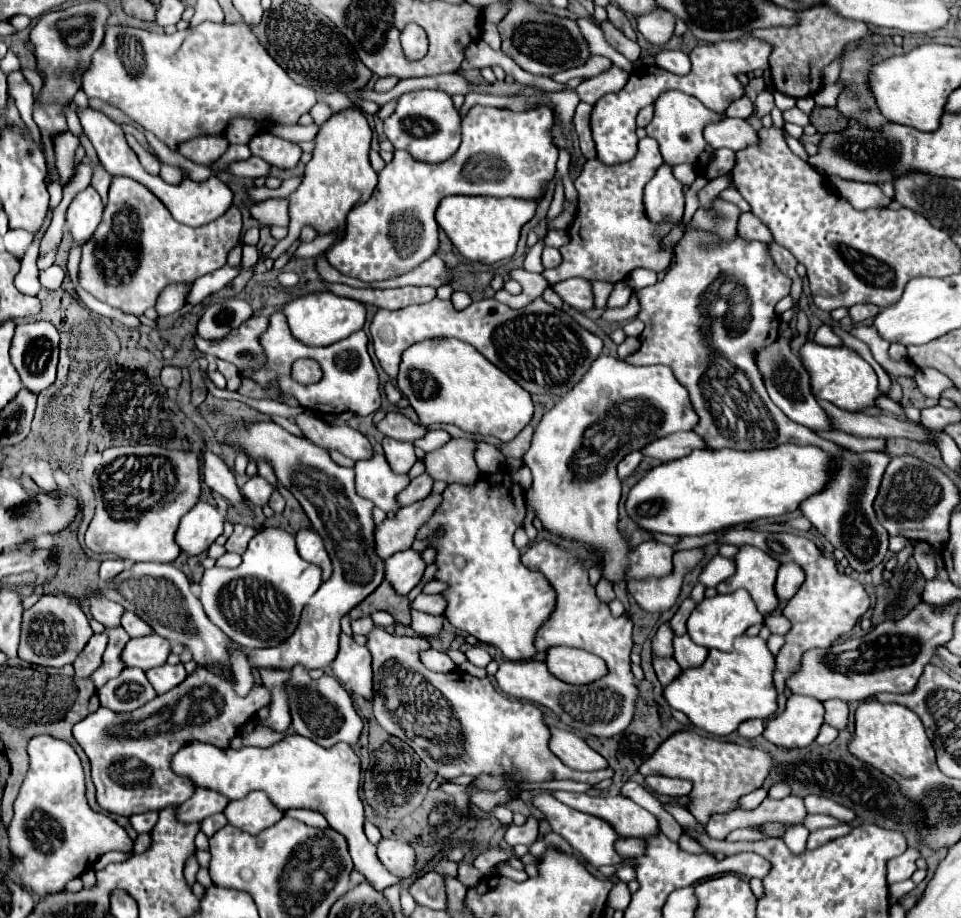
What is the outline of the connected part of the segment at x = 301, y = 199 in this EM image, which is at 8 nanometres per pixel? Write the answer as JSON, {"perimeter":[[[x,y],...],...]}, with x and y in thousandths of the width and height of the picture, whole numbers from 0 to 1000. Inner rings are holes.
{"perimeter":[[[367,114],[353,123],[347,123],[328,147],[328,162],[324,175],[317,180],[317,191],[313,202],[301,212],[301,256],[288,265],[280,276],[282,282],[288,282],[290,276],[303,269],[311,258],[315,245],[326,245],[334,256],[359,245],[361,232],[380,219],[384,219],[390,202],[392,188],[386,184],[384,164],[386,164],[386,138],[376,117]]]}

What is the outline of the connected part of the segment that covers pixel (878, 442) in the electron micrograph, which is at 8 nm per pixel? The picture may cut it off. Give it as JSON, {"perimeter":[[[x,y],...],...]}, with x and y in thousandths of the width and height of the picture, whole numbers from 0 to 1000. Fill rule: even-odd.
{"perimeter":[[[848,469],[853,476],[867,480],[876,487],[887,491],[919,491],[922,487],[922,478],[919,477],[894,477],[875,469]]]}

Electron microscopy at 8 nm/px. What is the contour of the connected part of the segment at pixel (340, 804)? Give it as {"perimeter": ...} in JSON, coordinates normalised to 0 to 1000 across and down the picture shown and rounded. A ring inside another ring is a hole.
{"perimeter":[[[305,801],[297,803],[292,812],[278,816],[272,814],[251,814],[251,816],[228,816],[220,809],[197,807],[180,825],[178,838],[182,844],[195,846],[203,857],[222,859],[236,868],[238,873],[255,868],[259,862],[276,862],[284,877],[290,881],[330,881],[342,894],[342,899],[361,914],[363,931],[369,944],[380,953],[380,958],[392,968],[415,962],[415,955],[405,951],[390,931],[390,920],[382,916],[378,907],[378,875],[374,870],[374,827],[363,812],[351,809],[344,816],[322,807],[319,803]]]}

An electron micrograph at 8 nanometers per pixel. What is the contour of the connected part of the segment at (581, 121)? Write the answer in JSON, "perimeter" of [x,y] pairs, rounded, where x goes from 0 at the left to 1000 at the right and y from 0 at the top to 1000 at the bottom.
{"perimeter":[[[604,111],[598,120],[596,127],[596,138],[602,151],[602,160],[609,173],[619,173],[621,164],[619,164],[619,156],[617,156],[615,138],[613,138],[613,130],[615,130],[616,115]]]}

